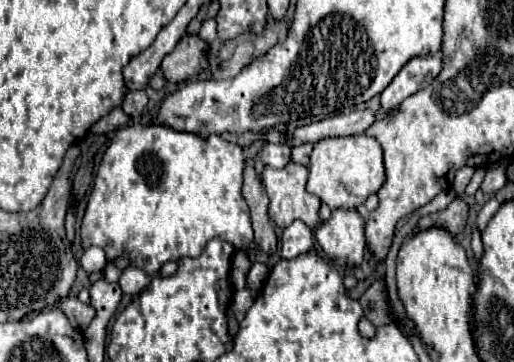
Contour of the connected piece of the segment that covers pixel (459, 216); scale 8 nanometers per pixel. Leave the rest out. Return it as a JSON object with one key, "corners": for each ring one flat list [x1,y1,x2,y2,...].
{"corners":[[456,198,446,210,440,210,436,214,428,214,428,216,420,218,420,222,416,226,416,232,426,230,426,228,444,228,452,236,456,236,464,230,466,218,468,218,468,206,466,206,466,202]]}

